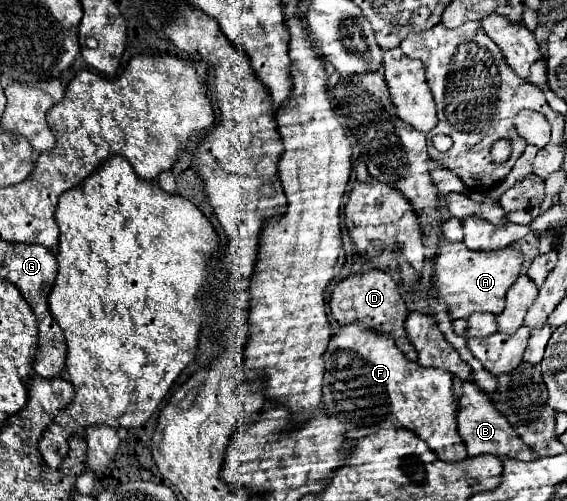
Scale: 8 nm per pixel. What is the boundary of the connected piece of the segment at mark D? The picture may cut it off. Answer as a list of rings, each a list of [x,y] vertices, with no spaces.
[[[369,269],[365,273],[355,273],[355,275],[345,277],[339,283],[335,283],[335,287],[331,291],[329,307],[331,307],[333,317],[341,325],[345,325],[349,321],[363,321],[371,329],[385,333],[385,335],[391,335],[395,339],[405,335],[403,323],[405,323],[405,317],[407,317],[407,309],[405,309],[401,293],[399,293],[397,281],[393,281],[393,277],[387,271]]]

